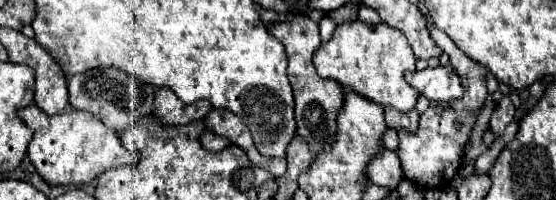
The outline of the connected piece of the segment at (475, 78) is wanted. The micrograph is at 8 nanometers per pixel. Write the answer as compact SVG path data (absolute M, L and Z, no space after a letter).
M426 22L426 28L432 36L432 40L450 56L450 64L454 66L454 70L458 72L462 86L464 86L464 96L458 100L450 100L450 108L462 112L462 110L476 110L482 108L488 96L486 90L486 66L474 62L472 58L468 58L462 50L458 50L458 46L442 32L438 30L434 24Z

